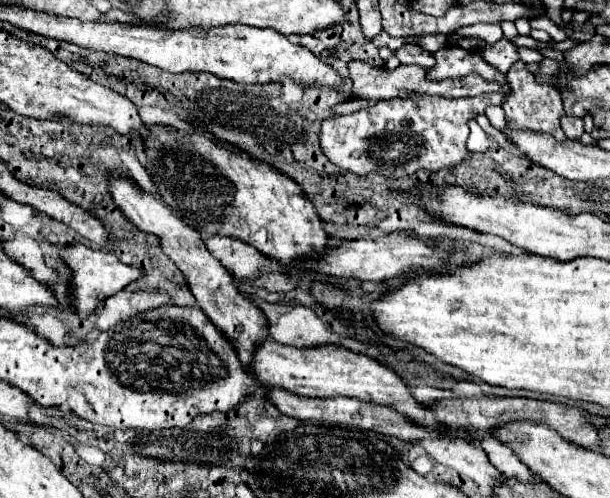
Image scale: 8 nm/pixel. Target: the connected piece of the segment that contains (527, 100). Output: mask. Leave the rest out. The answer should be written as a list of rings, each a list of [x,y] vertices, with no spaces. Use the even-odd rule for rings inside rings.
[[[517,61],[509,73],[507,73],[507,83],[511,87],[511,93],[503,99],[501,107],[505,111],[505,119],[507,119],[507,127],[509,129],[529,129],[529,131],[543,131],[543,133],[549,133],[553,135],[557,141],[565,141],[565,133],[559,125],[559,119],[561,115],[565,113],[563,111],[563,103],[561,103],[561,93],[551,87],[551,85],[539,85],[535,79],[533,79],[533,73],[529,73],[525,69],[525,63],[523,61]]]

